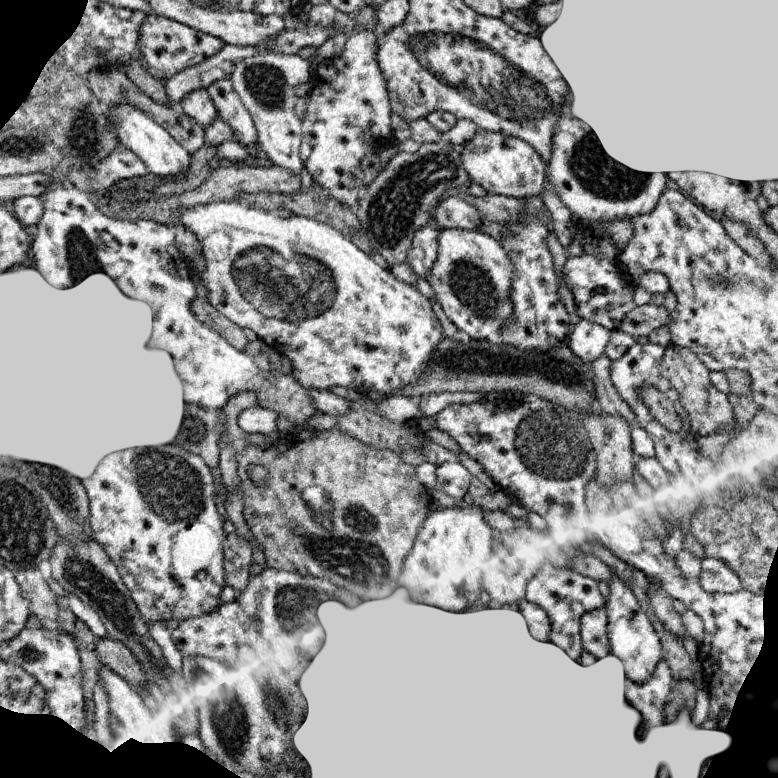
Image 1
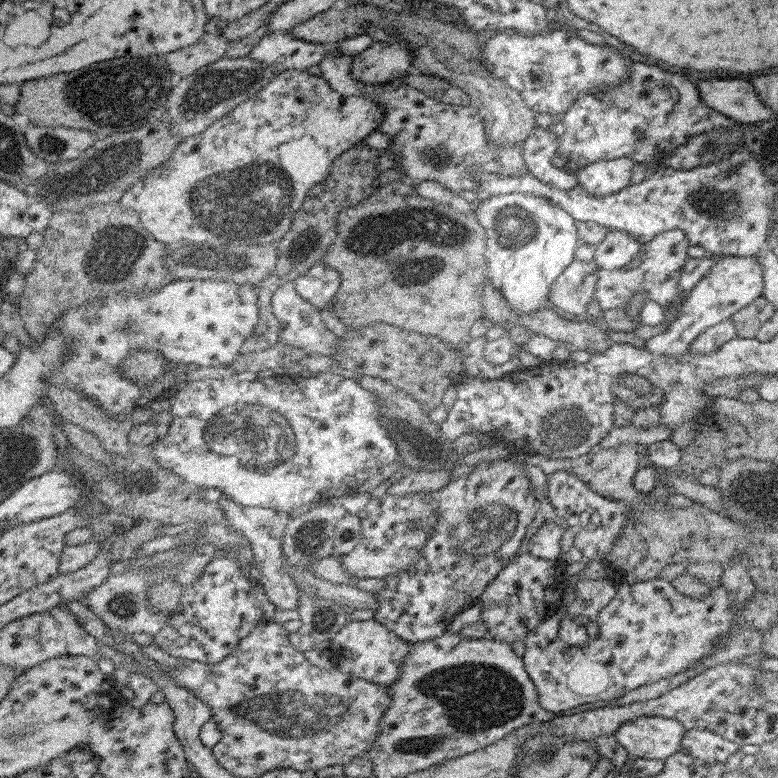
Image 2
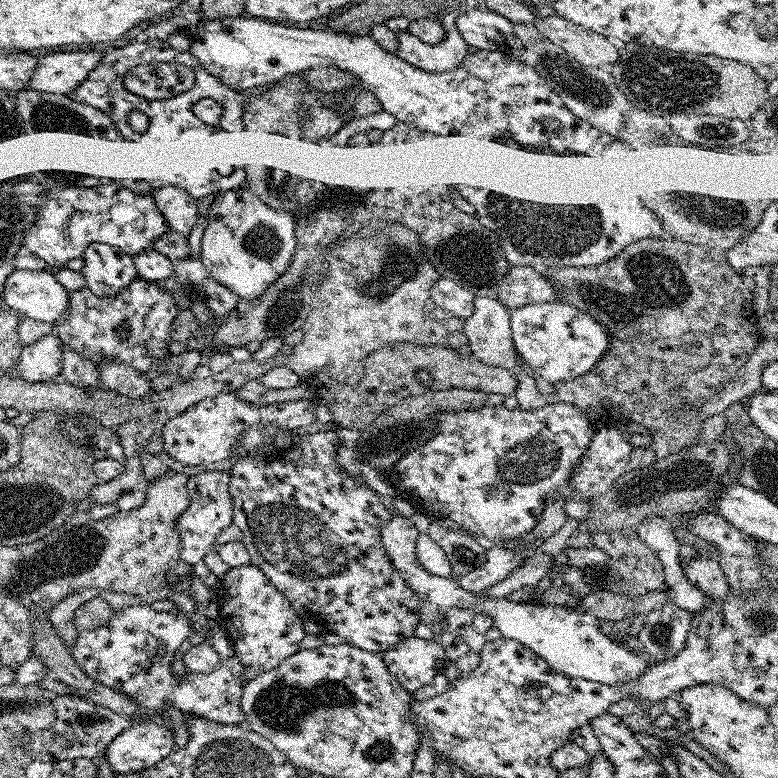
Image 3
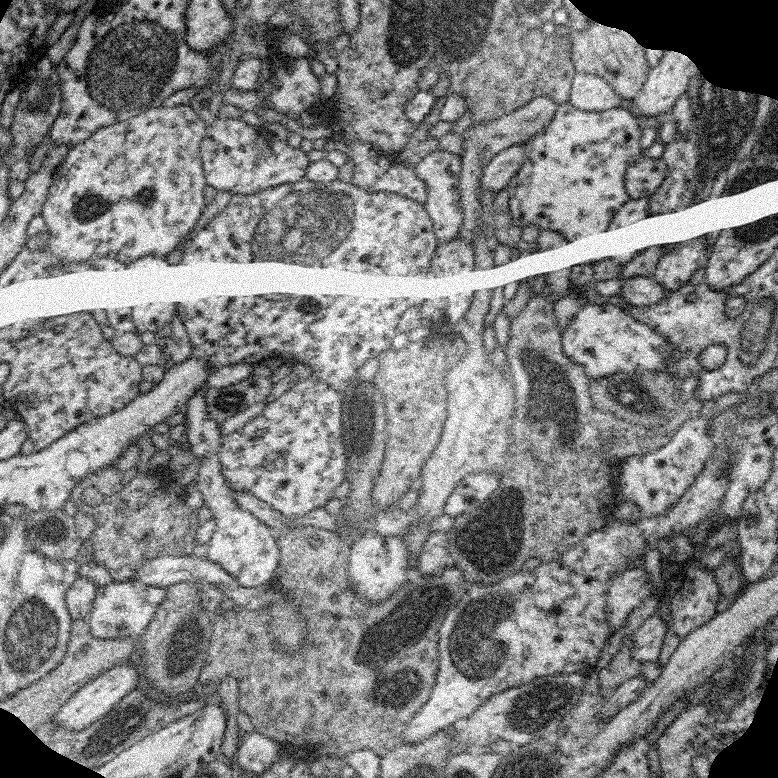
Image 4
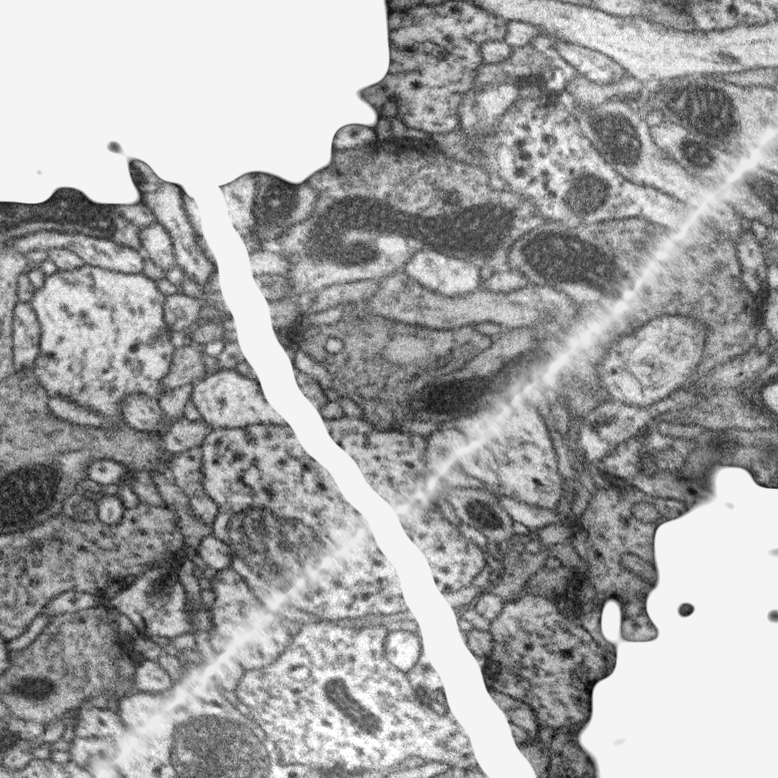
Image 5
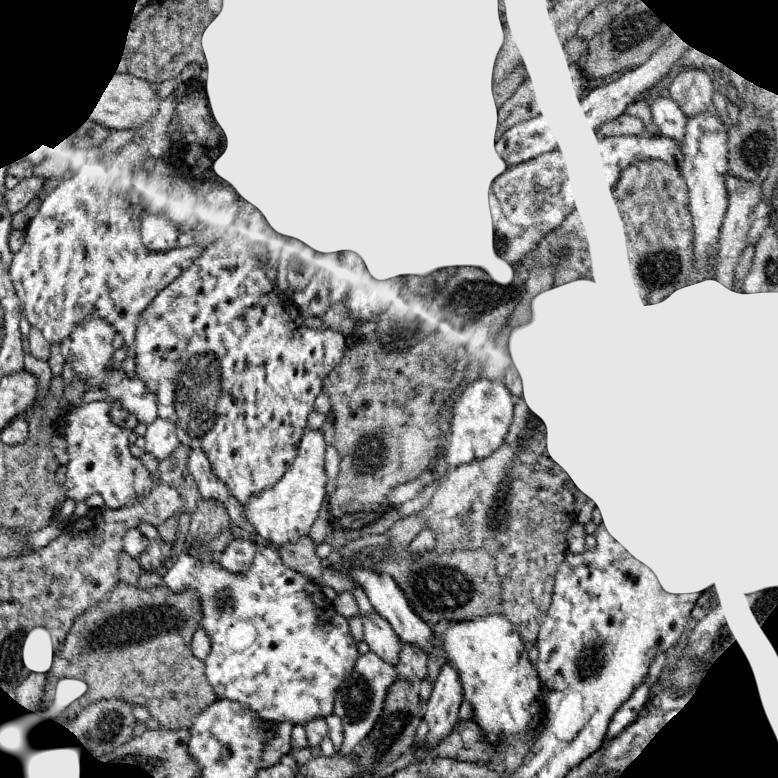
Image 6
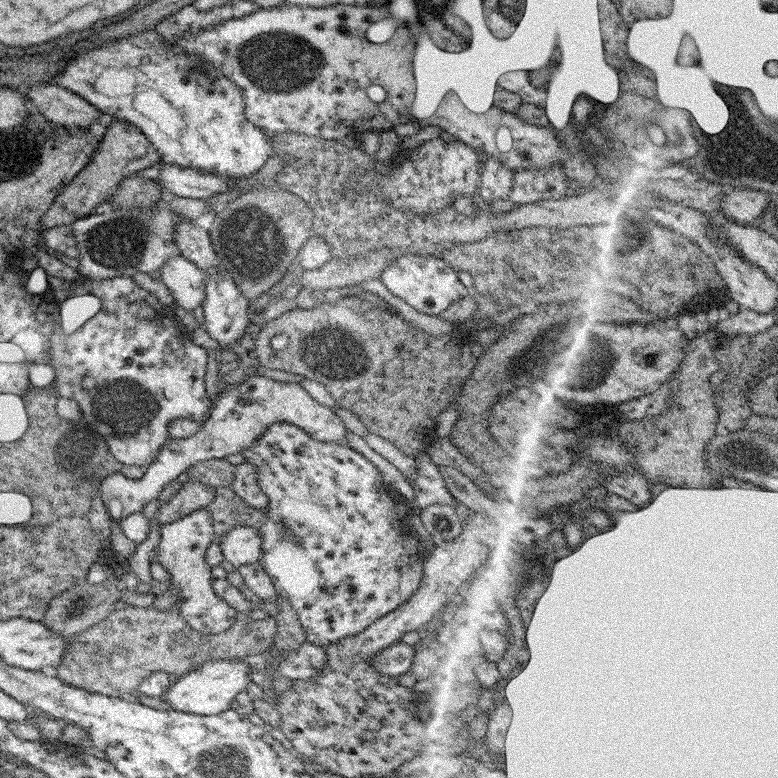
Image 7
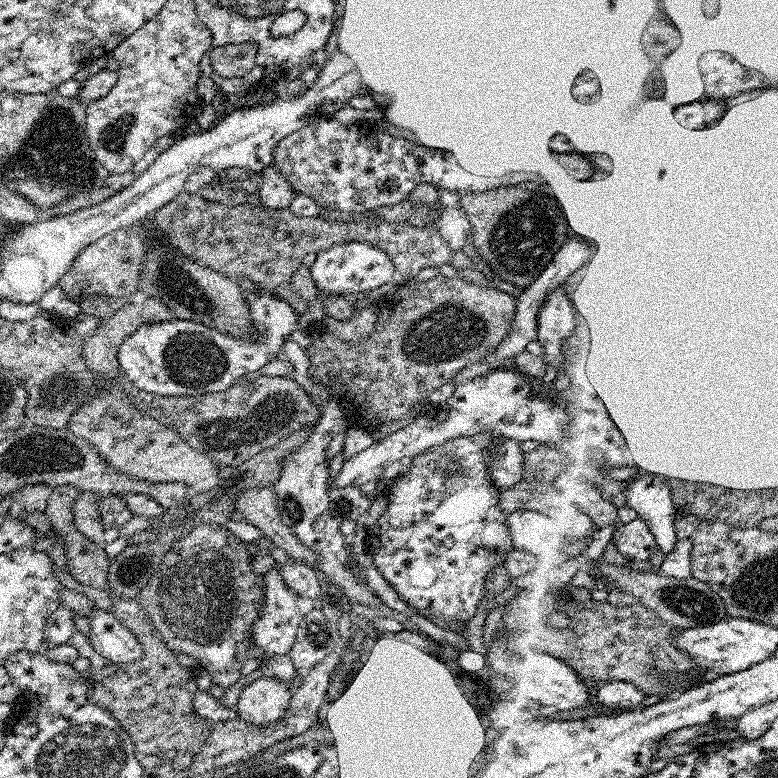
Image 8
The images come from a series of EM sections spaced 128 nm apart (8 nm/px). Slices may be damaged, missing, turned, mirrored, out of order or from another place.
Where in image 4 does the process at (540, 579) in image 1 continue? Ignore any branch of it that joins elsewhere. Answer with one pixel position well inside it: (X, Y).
(642, 177)

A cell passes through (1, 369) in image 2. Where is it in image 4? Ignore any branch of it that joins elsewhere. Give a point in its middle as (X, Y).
(256, 752)

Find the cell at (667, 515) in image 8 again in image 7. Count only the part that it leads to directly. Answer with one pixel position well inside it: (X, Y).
(238, 414)

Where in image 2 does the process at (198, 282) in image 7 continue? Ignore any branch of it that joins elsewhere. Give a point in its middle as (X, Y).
(603, 178)

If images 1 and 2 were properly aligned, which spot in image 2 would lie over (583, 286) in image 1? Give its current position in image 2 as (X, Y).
(509, 583)

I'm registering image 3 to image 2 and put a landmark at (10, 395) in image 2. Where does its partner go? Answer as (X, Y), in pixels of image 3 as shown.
(768, 408)

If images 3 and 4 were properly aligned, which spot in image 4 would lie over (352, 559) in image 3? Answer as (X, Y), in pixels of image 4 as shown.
(269, 298)

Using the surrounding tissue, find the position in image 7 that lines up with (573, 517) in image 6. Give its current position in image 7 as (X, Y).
(386, 157)

